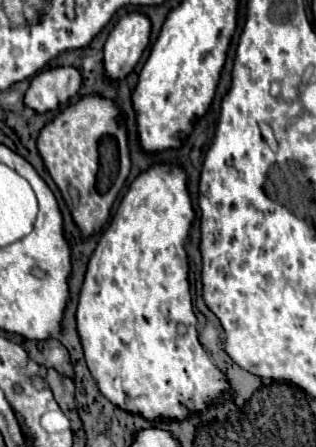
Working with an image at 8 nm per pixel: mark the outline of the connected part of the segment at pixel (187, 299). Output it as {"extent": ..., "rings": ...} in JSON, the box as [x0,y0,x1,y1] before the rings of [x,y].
{"extent":[77,163,231,421],"rings":[[[155,163],[149,169],[141,171],[137,175],[137,179],[131,183],[129,191],[125,193],[125,197],[121,199],[117,213],[113,215],[109,227],[103,231],[91,259],[87,265],[87,273],[85,273],[85,281],[81,287],[81,295],[79,295],[79,307],[77,307],[77,329],[79,329],[79,337],[83,343],[83,351],[85,351],[85,361],[87,367],[93,375],[93,379],[97,381],[101,393],[119,409],[139,415],[145,421],[163,421],[163,419],[171,419],[171,421],[185,421],[191,415],[207,409],[211,403],[215,403],[219,397],[223,397],[227,391],[231,391],[229,383],[225,381],[225,375],[219,371],[219,367],[211,361],[209,353],[203,349],[203,345],[199,343],[199,331],[197,331],[197,317],[193,311],[193,299],[191,299],[191,283],[189,283],[189,261],[187,261],[187,251],[185,251],[185,243],[189,237],[189,229],[195,221],[195,211],[193,211],[193,203],[191,203],[191,195],[189,195],[189,187],[187,187],[187,173],[183,169],[183,165],[177,163]]]}

